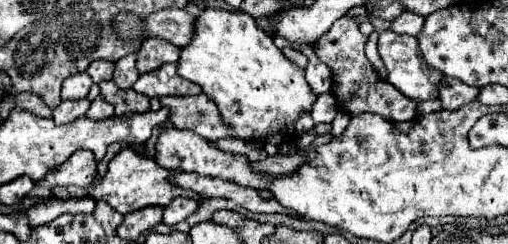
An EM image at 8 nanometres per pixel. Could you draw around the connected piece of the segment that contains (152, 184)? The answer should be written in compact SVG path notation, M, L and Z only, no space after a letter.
M121 149L111 161L109 161L109 169L107 173L97 181L91 183L87 187L89 197L93 197L95 201L105 201L109 203L115 211L119 211L121 215L139 211L143 207L149 205L159 205L165 207L169 205L169 201L173 201L175 197L197 197L195 193L185 193L183 189L173 189L173 185L169 185L169 177L173 173L169 169L163 169L161 165L157 165L153 159L141 157L131 149Z

